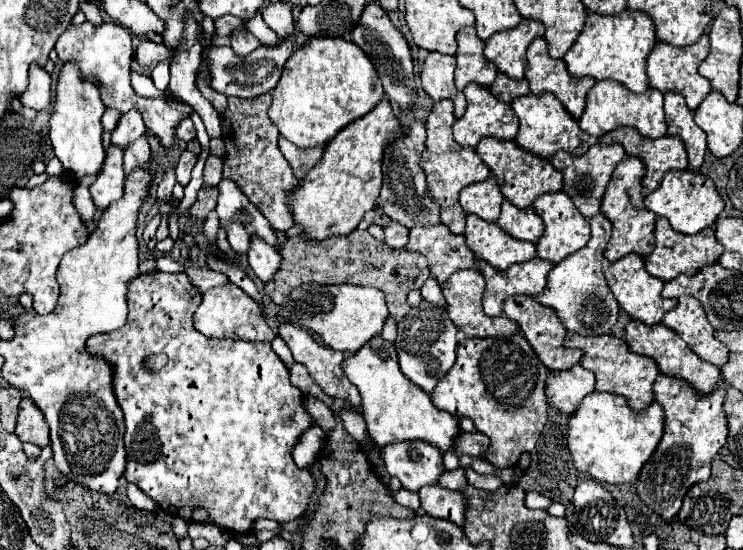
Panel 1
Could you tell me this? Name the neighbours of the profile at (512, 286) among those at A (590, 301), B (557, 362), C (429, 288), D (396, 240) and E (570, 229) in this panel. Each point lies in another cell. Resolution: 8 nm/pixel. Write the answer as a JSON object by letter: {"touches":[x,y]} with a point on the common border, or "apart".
{"A":{"touches":[546,281]},"B":{"touches":[514,295]},"C":"apart","D":"apart","E":{"touches":[546,259]}}

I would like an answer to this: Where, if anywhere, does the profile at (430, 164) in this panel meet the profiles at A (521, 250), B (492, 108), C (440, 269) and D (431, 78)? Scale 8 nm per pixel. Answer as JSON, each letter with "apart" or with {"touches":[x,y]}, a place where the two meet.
{"A":{"touches":[464,224]},"B":{"touches":[456,141]},"C":{"touches":[451,231]},"D":{"touches":[452,102]}}

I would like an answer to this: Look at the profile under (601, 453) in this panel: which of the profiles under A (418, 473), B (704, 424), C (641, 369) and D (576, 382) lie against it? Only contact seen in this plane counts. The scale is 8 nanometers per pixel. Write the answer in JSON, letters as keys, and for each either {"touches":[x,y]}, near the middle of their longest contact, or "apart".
{"A":"apart","B":{"touches":[659,439]},"C":{"touches":[625,399]},"D":{"touches":[581,401]}}

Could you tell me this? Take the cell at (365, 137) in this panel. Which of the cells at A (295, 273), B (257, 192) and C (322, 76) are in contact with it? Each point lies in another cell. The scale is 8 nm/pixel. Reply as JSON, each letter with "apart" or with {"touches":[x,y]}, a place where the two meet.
{"A":{"touches":[328,237]},"B":{"touches":[287,202]},"C":{"touches":[353,121]}}

